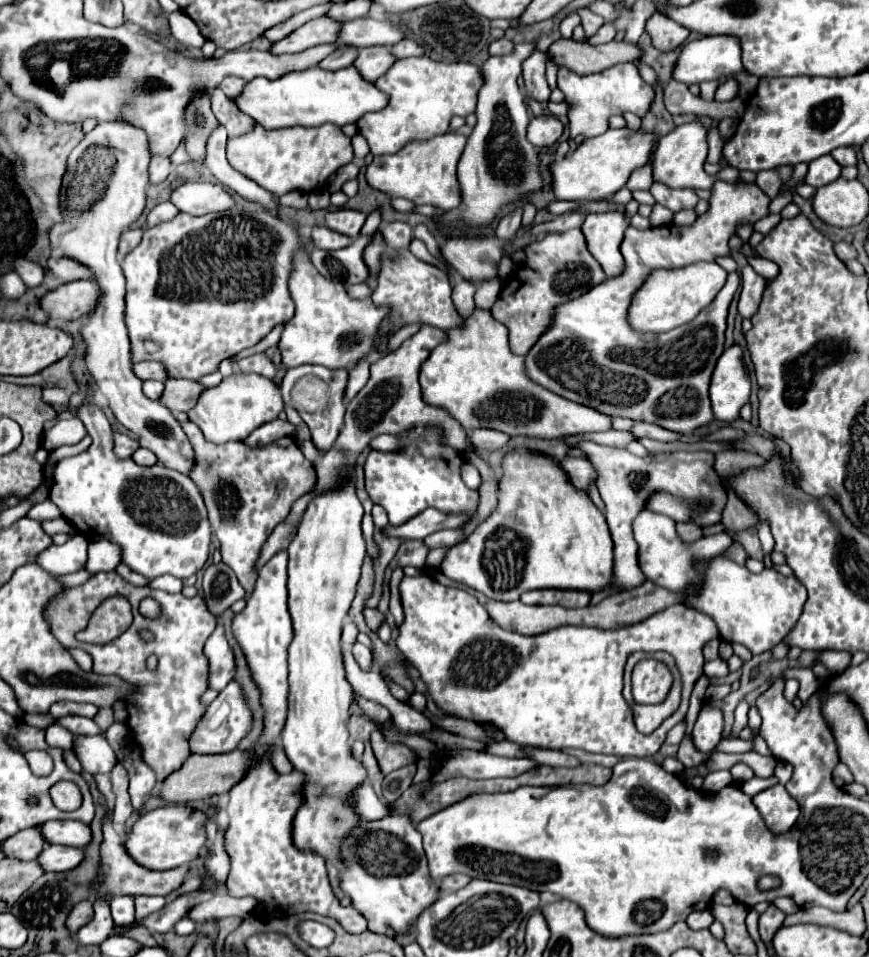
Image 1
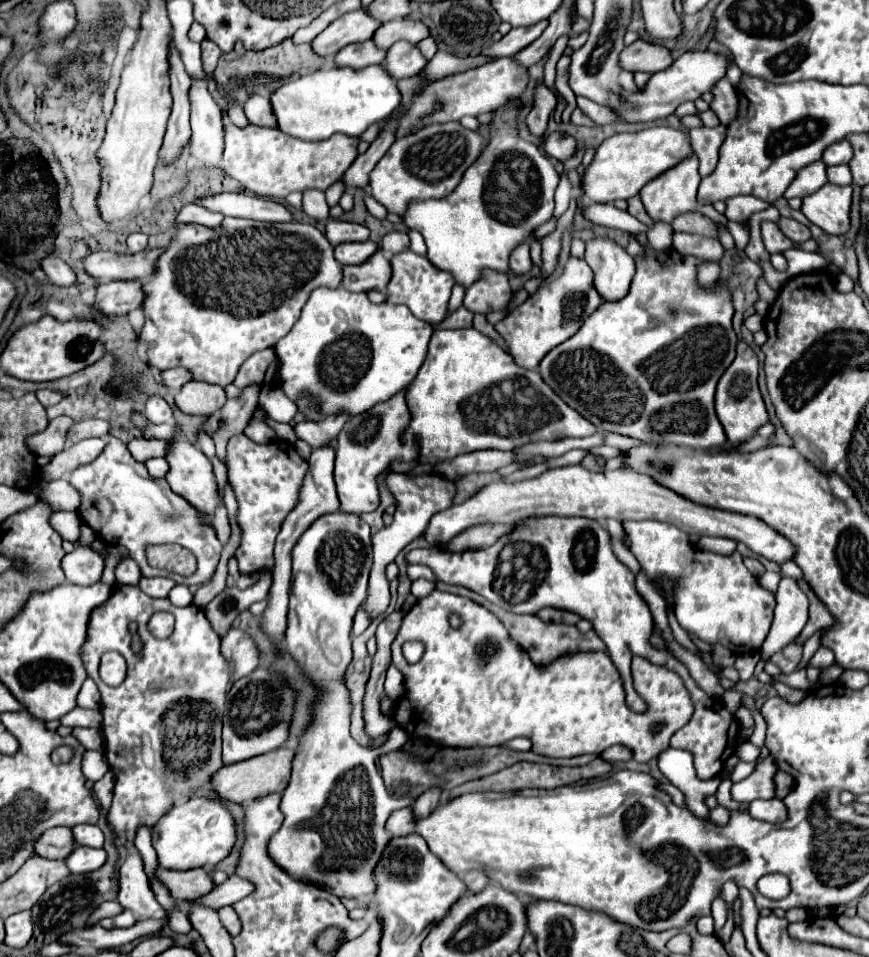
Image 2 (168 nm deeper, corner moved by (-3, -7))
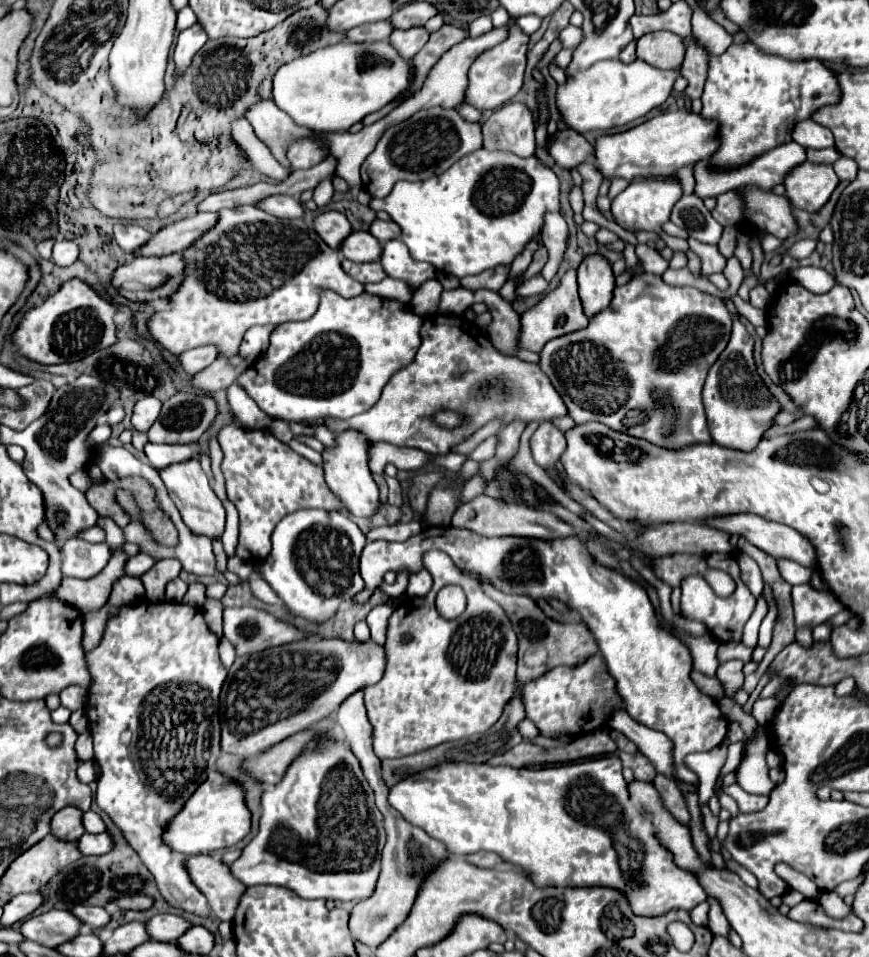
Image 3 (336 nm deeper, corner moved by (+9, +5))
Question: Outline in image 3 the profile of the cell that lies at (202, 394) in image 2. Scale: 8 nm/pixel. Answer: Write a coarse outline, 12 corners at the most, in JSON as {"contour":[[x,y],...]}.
{"contour":[[239,354],[217,358],[193,378],[205,392],[229,388],[249,362]]}

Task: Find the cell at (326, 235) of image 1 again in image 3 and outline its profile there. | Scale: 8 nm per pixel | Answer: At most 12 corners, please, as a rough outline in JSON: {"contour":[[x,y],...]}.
{"contour":[[351,232],[341,254],[353,262],[377,262],[383,248],[369,232]]}

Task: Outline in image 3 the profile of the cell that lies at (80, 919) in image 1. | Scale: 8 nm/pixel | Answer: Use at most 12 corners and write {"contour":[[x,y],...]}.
{"contour":[[125,896],[113,900],[125,910],[149,910],[153,898]]}

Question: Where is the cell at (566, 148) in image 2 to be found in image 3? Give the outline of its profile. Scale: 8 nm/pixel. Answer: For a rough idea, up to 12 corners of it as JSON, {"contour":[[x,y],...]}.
{"contour":[[559,130],[549,154],[561,168],[577,168],[595,148],[575,130]]}

